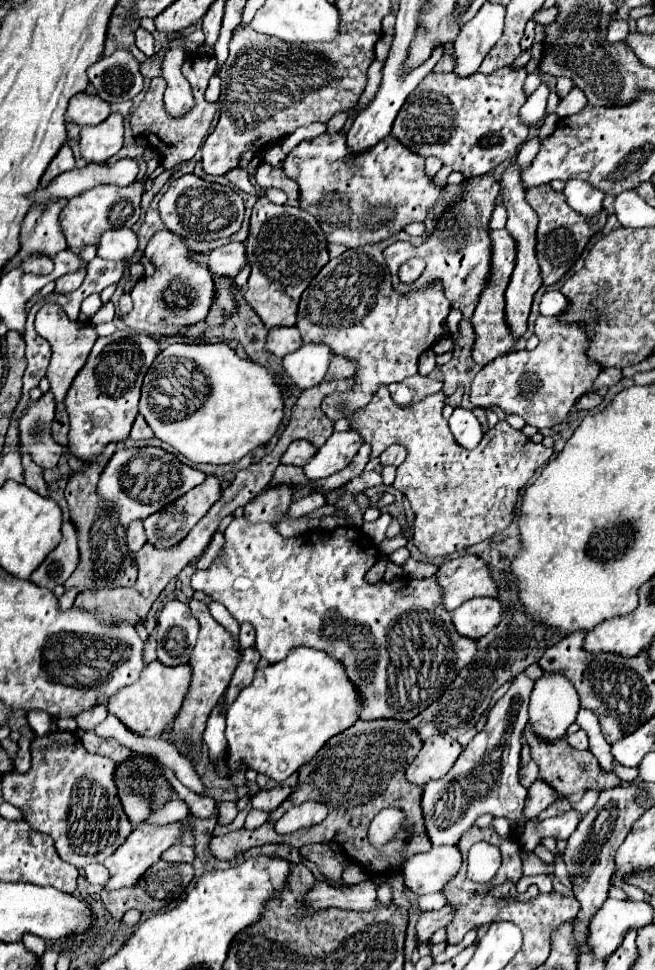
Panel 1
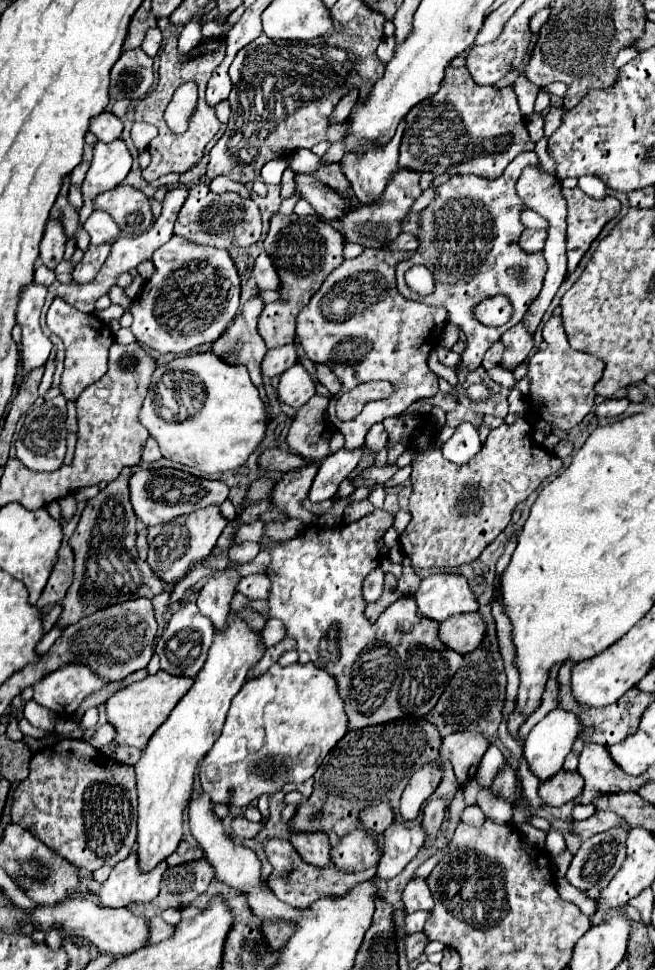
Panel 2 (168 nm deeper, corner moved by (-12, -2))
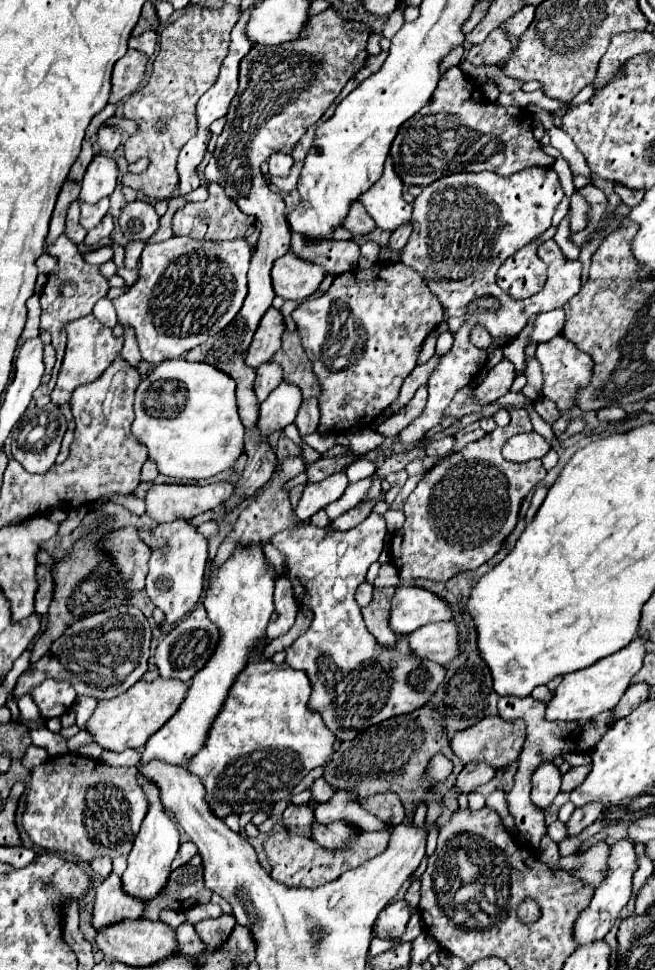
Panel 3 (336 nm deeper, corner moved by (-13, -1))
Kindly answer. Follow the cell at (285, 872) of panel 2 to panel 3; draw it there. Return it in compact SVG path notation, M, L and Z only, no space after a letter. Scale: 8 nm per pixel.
M286 829L270 835L266 839L266 855L268 861L272 865L270 877L290 885L290 887L320 887L328 881L338 879L342 873L360 867L362 863L366 863L368 859L380 855L386 845L388 845L388 831L374 831L374 833L366 833L366 831L358 831L356 837L350 839L350 843L340 849L340 851L328 851L322 845L318 845L316 841L308 839L308 837L296 837L296 835L288 835Z

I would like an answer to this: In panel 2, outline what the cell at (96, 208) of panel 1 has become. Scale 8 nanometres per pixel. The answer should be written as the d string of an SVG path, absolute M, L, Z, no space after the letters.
M119 184L93 200L95 210L107 212L127 234L143 234L151 226L151 206L147 196L127 184Z

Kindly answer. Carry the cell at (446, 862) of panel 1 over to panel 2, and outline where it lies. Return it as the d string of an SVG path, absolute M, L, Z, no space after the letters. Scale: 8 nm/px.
M413 878L403 890L403 902L407 912L431 910L435 902L431 898L431 890L427 890L427 878Z

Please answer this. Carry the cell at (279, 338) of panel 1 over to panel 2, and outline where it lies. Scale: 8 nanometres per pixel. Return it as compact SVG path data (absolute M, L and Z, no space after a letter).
M291 342L283 348L271 348L263 362L261 362L261 370L267 378L271 376L281 376L287 368L291 368L297 362L297 344Z

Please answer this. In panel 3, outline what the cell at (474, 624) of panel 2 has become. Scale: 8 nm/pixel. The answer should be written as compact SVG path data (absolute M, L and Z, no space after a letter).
M454 621L424 625L408 635L408 647L414 657L446 665L458 655L458 629Z

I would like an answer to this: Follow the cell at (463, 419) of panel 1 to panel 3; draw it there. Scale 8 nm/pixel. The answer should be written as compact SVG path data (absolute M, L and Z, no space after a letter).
M454 437L434 439L434 441L430 441L430 443L428 443L428 447L426 447L426 455L428 455L428 457L440 457L440 459L442 459L442 457L450 455L450 451L452 451L454 443L456 443L456 439L454 439Z

